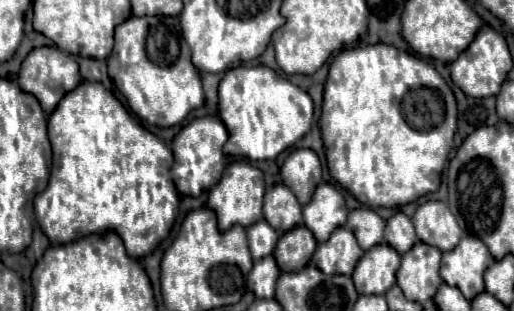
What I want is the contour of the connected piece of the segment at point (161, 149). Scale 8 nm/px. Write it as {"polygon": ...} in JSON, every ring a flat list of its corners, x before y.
{"polygon":[[83,81,59,101,57,109,49,115,49,141,53,147,53,169,47,189,35,197,35,215,43,233,53,243,69,243,79,231,87,231,87,235,115,231,127,255,141,259,169,235,179,207,179,193,165,173,173,163,173,153,159,137,143,129,101,83]]}

